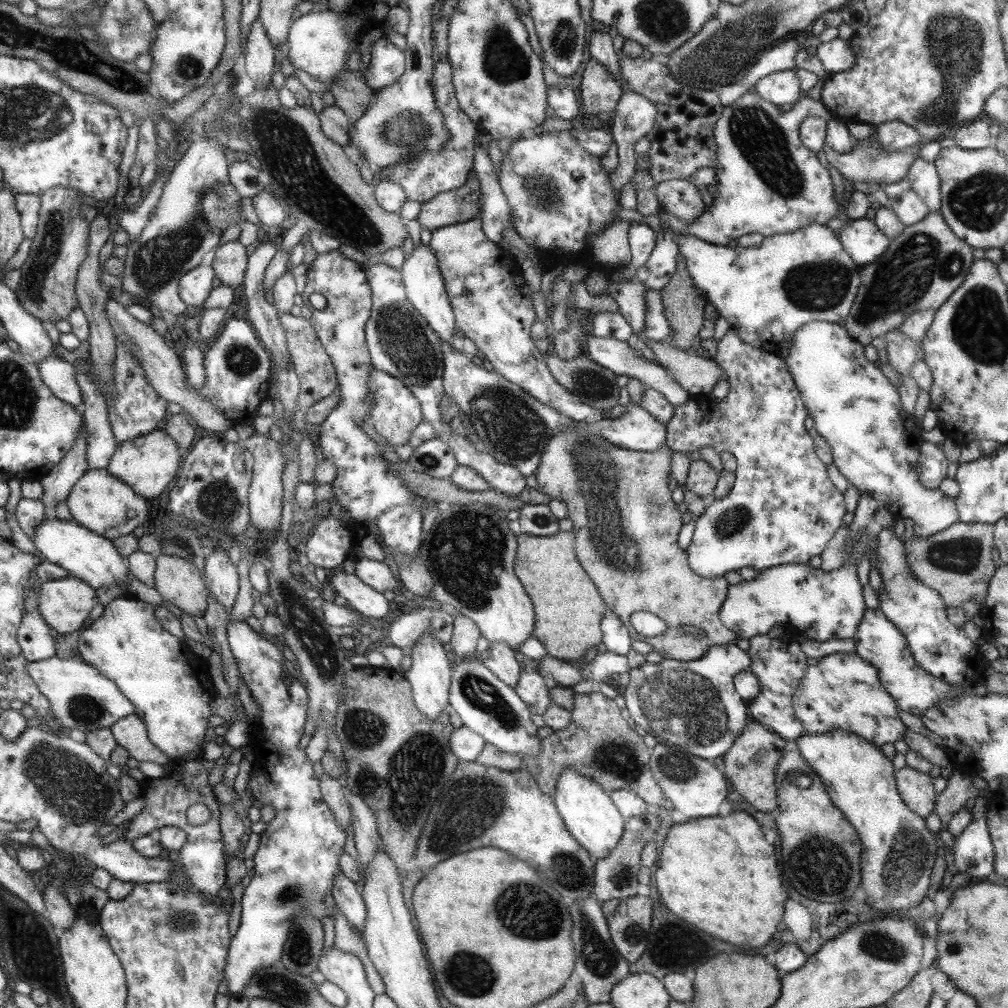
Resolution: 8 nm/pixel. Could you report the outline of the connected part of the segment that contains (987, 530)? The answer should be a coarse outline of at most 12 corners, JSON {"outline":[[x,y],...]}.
{"outline":[[993,524],[905,538],[914,576],[948,607],[984,603]]}

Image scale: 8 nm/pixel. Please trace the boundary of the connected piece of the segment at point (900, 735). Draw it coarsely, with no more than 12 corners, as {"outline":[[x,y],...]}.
{"outline":[[857,653],[808,667],[795,694],[805,734],[884,746],[906,726],[879,669]]}

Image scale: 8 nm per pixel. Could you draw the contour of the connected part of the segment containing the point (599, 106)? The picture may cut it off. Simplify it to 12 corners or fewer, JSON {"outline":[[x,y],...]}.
{"outline":[[592,57],[581,81],[588,117],[614,111],[622,85]]}

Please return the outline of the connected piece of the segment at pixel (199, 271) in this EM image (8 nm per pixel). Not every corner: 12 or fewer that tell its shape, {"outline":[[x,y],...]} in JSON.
{"outline":[[200,265],[180,279],[187,306],[200,306],[214,290],[213,265]]}

